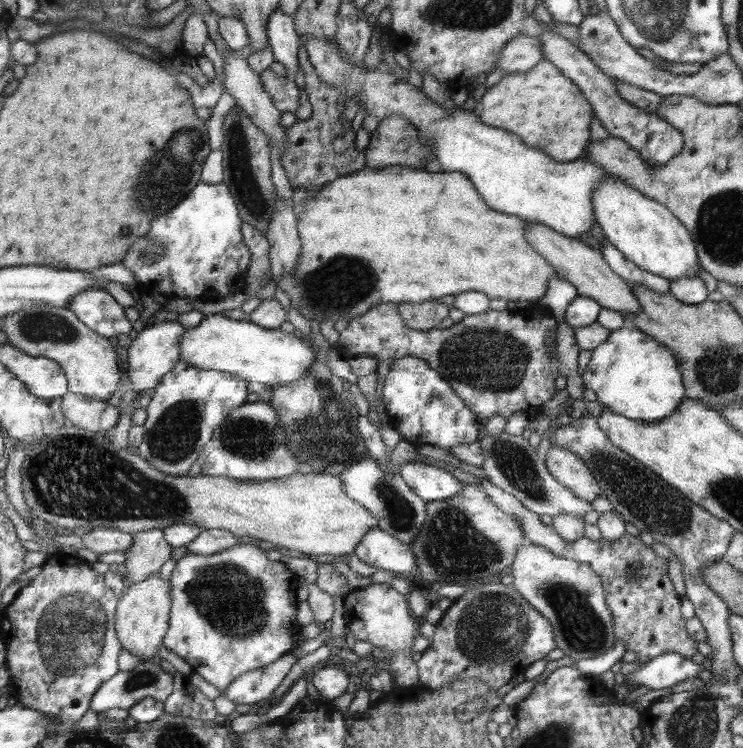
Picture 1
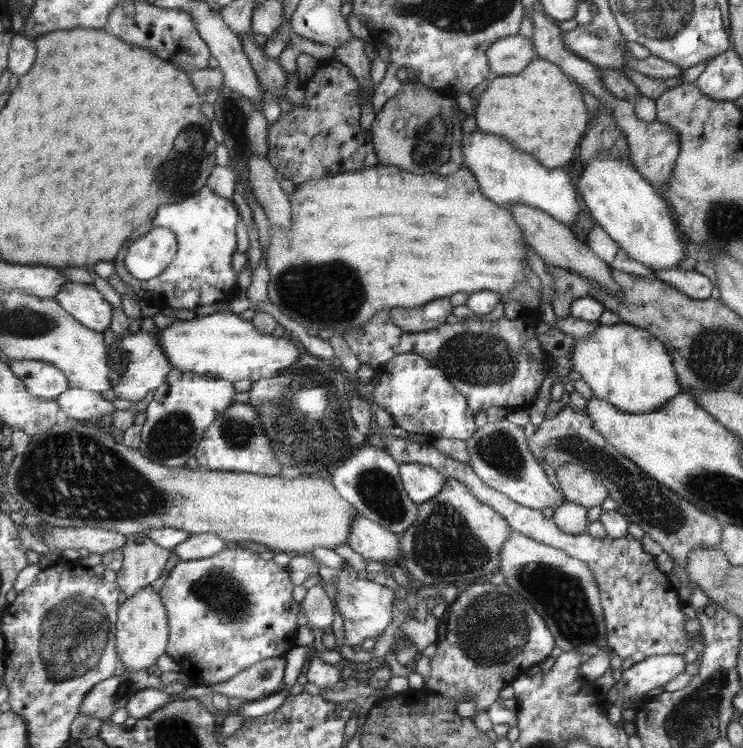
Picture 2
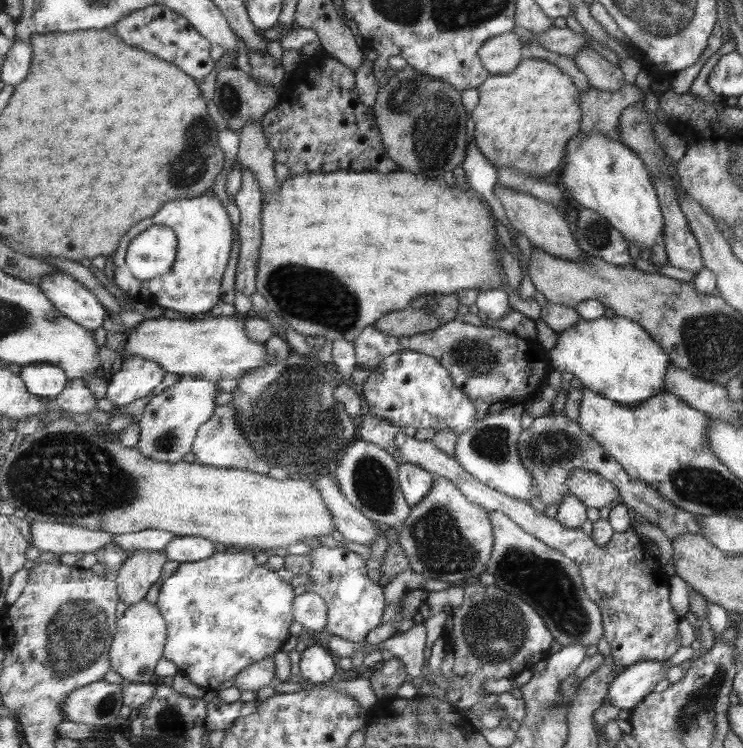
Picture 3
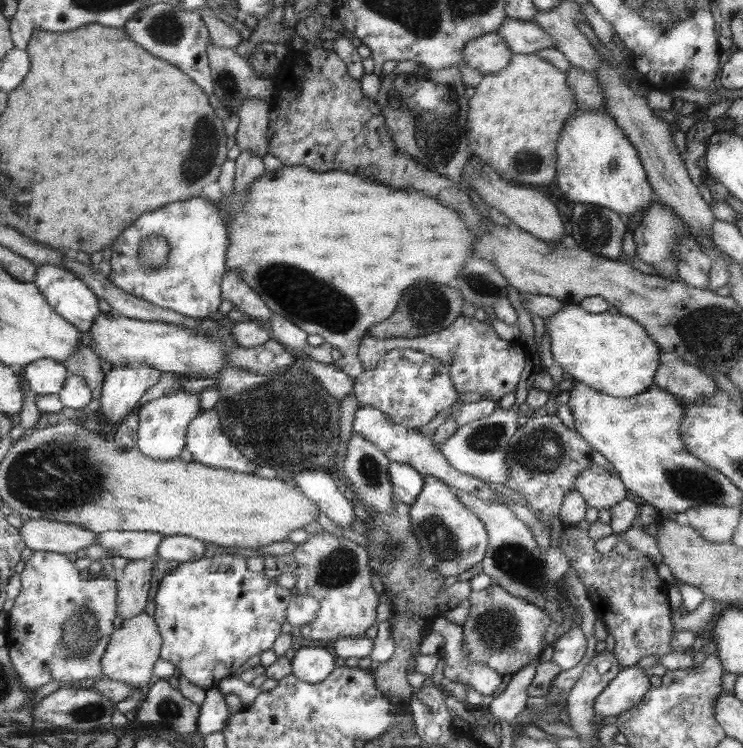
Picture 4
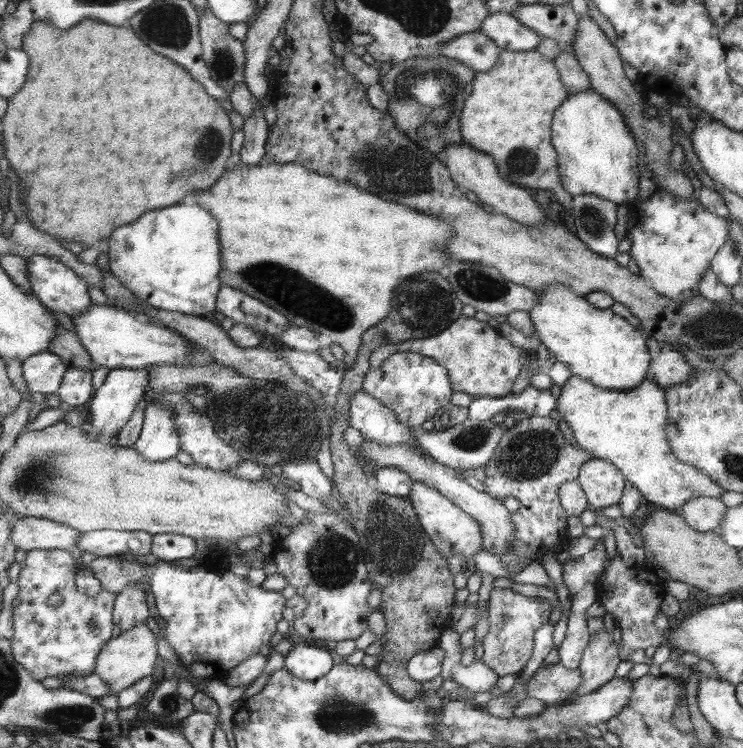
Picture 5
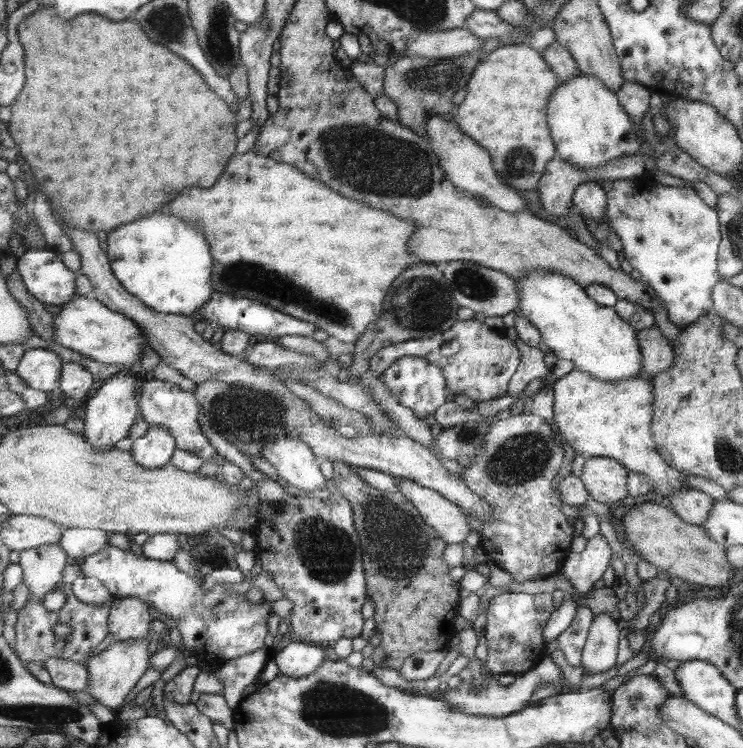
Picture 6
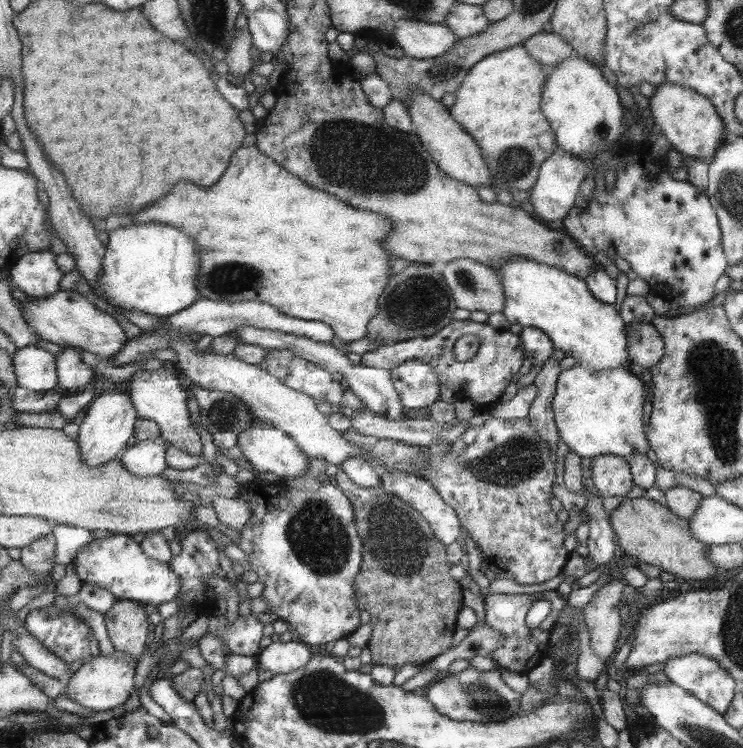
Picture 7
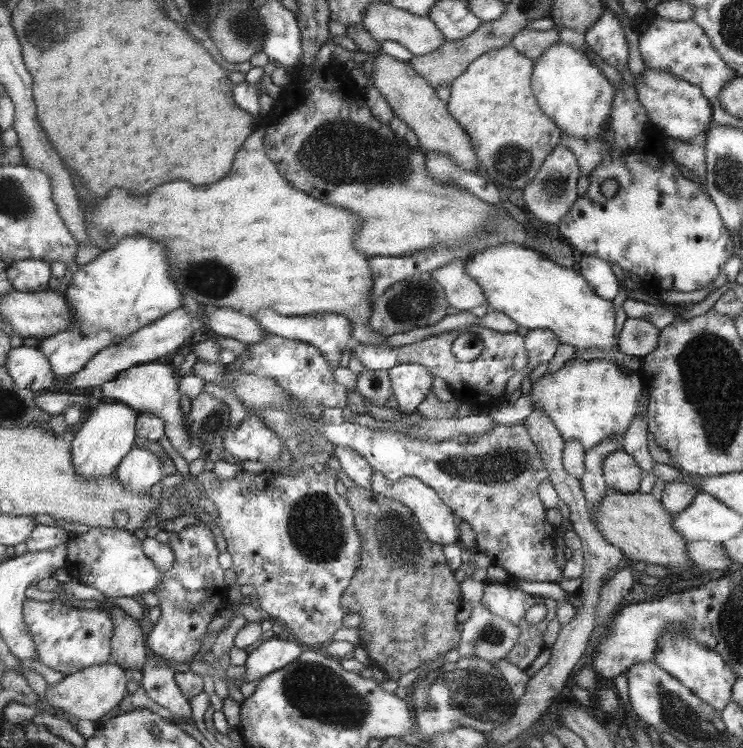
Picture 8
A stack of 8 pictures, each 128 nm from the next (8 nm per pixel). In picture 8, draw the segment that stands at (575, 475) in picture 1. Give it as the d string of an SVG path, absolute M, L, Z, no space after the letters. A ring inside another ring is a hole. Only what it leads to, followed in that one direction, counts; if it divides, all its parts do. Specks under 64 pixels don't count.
M617 450L603 459L602 478L608 492L638 492L641 471L637 462L626 451Z

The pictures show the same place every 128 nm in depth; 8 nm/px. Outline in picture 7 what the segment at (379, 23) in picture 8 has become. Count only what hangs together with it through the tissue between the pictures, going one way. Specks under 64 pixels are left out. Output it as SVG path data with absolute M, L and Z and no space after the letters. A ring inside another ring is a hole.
M397 20L391 38L402 48L404 55L416 59L441 56L461 41L445 23L419 20Z

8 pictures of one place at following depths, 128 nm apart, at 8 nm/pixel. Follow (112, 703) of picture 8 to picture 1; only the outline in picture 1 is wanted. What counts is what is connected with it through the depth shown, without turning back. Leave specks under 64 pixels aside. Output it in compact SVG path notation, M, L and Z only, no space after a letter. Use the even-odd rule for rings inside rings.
M159 571L151 577L126 588L120 595L118 610L115 613L115 631L123 649L139 657L139 662L151 658L157 652L157 646L166 636L170 616L170 582L159 577Z

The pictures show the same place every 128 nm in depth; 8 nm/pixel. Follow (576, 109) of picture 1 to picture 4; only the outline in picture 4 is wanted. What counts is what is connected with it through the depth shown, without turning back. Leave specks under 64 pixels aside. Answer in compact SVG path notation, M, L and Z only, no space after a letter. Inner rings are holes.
M512 53L505 68L483 76L467 106L467 144L479 160L520 185L545 185L557 176L555 140L563 122L577 109L574 94L565 84L565 73L535 53Z

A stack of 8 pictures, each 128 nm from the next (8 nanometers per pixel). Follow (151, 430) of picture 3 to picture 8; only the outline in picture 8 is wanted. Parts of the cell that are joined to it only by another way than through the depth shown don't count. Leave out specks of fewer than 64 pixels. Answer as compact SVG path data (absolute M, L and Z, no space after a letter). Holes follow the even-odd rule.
M131 447L127 456L118 464L114 475L125 489L137 495L143 491L147 493L150 486L164 476L159 459L150 451L137 447Z

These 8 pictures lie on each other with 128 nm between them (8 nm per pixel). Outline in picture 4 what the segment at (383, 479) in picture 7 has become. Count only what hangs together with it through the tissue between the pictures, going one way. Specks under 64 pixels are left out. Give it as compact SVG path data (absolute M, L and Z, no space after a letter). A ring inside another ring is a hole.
M423 475L423 486L410 504L410 522L419 542L421 566L441 576L457 576L481 561L487 550L487 531L475 513L467 509L447 485L430 475Z

